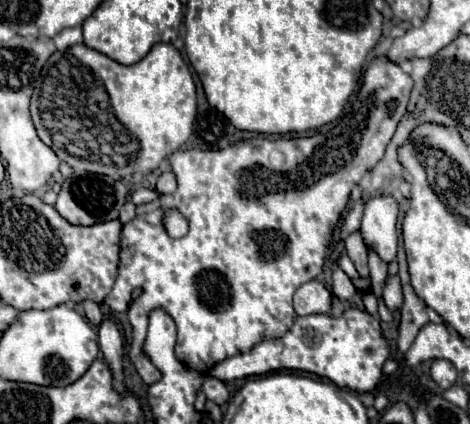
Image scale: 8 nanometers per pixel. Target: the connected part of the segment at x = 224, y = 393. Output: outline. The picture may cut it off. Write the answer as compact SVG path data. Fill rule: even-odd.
M210 376L210 378L204 382L202 390L204 390L206 398L212 400L212 402L216 402L218 406L224 406L224 404L228 402L228 396L230 396L230 394L228 394L228 390L226 390L226 386L224 386L222 380L216 380L216 378Z

